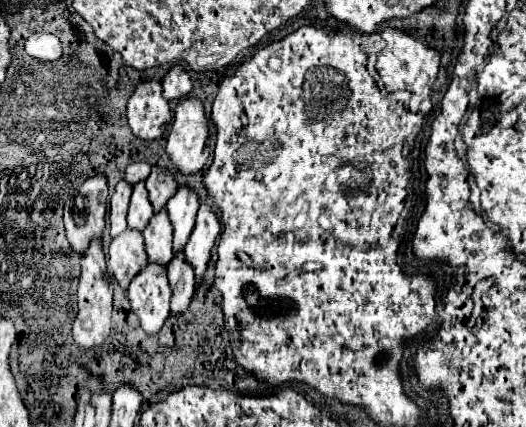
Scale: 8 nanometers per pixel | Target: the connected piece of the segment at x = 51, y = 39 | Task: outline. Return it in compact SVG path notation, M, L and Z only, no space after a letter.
M33 32L25 40L25 52L39 60L57 60L61 56L61 42L55 34Z

